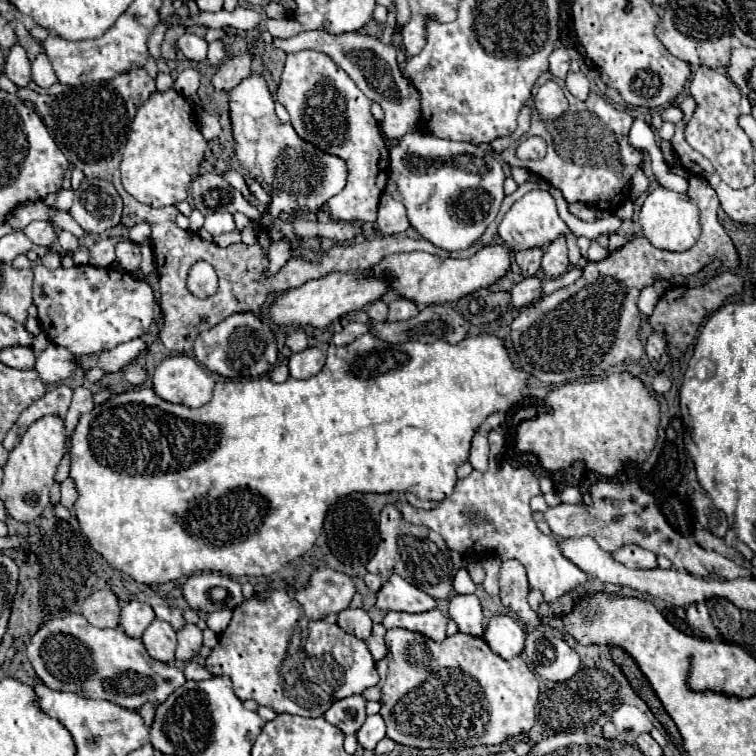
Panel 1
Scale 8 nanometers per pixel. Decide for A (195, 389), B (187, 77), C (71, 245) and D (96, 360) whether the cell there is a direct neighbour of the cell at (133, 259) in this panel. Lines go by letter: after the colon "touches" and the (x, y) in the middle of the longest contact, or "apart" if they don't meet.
A: apart
B: apart
C: apart
D: apart

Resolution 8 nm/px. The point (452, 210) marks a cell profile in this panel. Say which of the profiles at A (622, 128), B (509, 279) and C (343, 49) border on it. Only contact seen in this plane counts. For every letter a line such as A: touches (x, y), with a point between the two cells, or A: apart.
A: touches (501, 161)
B: apart
C: touches (408, 132)

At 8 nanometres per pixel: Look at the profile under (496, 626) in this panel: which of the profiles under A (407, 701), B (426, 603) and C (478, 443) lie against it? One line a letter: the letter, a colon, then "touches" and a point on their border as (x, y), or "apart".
A: touches (498, 654)
B: apart
C: apart

